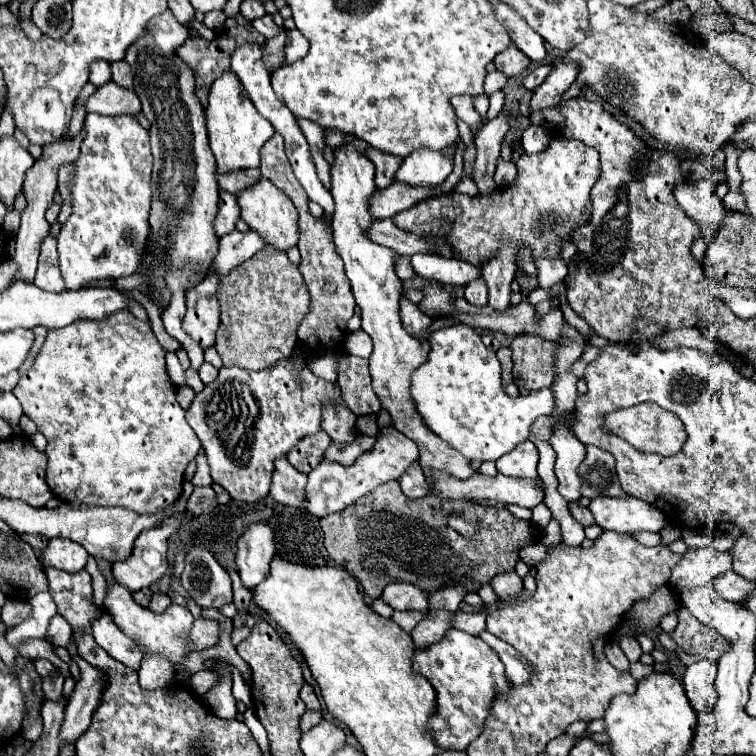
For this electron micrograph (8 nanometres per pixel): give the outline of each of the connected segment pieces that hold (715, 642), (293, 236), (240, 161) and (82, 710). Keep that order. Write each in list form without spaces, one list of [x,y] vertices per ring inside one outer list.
[[[687,608],[677,610],[679,620],[679,634],[673,634],[673,640],[677,642],[677,654],[683,664],[693,664],[703,658],[715,658],[719,660],[723,650],[727,650],[729,642],[715,632],[713,628],[707,628]]]
[[[259,178],[251,188],[245,188],[243,192],[237,194],[237,204],[241,208],[241,218],[249,224],[249,228],[257,230],[269,244],[273,244],[279,250],[287,250],[289,246],[295,246],[299,240],[299,230],[297,230],[297,210],[291,204],[289,196],[283,196],[275,184],[267,178]]]
[[[225,70],[221,78],[213,82],[205,116],[209,146],[217,160],[219,172],[229,172],[235,168],[259,168],[259,152],[263,144],[275,134],[275,128],[269,120],[259,116],[255,104],[249,100],[247,94],[243,94],[243,84],[239,84],[239,78],[231,70]]]
[[[73,654],[71,658],[81,670],[81,680],[77,682],[77,686],[67,702],[67,708],[65,708],[63,728],[59,732],[61,746],[75,744],[75,740],[89,728],[91,716],[93,716],[95,708],[99,706],[99,698],[105,688],[105,678],[97,668],[87,664],[77,654]]]

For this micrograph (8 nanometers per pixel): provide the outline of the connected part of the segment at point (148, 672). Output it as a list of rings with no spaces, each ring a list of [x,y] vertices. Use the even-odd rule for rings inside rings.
[[[143,656],[141,668],[139,668],[139,684],[143,688],[161,688],[169,686],[175,678],[175,666],[167,656]]]

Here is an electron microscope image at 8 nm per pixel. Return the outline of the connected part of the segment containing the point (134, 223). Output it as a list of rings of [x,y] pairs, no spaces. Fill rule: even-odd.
[[[87,114],[85,140],[71,182],[73,212],[59,232],[59,266],[67,290],[137,270],[149,234],[151,170],[149,132],[133,116]]]

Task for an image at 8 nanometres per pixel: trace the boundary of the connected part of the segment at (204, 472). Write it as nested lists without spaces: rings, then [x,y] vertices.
[[[203,449],[200,450],[195,460],[197,462],[197,471],[191,480],[191,483],[195,487],[211,486],[213,484],[213,480],[210,476],[210,468]]]

